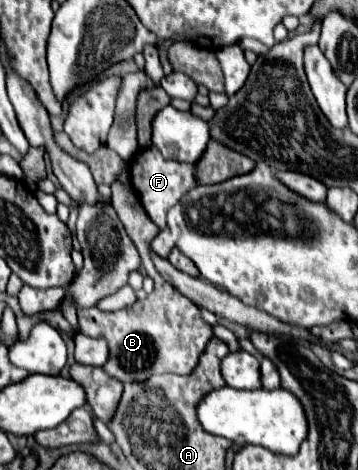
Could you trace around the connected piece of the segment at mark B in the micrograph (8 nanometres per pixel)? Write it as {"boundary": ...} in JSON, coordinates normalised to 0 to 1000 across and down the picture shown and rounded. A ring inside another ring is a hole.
{"boundary":[[[405,540],[394,549],[399,549],[399,570],[405,570],[411,587],[422,587],[433,596],[433,617],[405,638],[383,638],[366,655],[327,660],[327,664],[282,664],[277,655],[215,660],[226,711],[254,715],[254,719],[288,719],[304,732],[304,762],[288,774],[288,787],[338,813],[411,813],[427,796],[466,796],[466,791],[528,796],[550,779],[550,766],[556,766],[561,749],[573,745],[573,732],[595,715],[589,694],[561,677],[550,651],[522,630],[494,621],[489,609],[478,609],[433,574],[416,540]]]}

